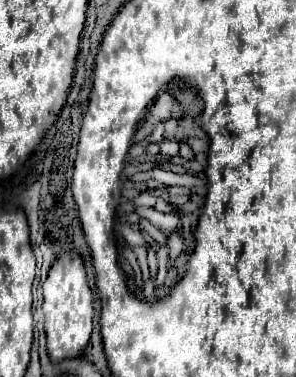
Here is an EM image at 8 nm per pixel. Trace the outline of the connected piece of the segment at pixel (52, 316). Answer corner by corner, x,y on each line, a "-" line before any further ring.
79,253
61,255
49,269
49,275
43,283
43,313
45,313
45,335
47,349
53,361
65,357
77,357
89,343
91,323
93,323
93,297
87,285
85,263

